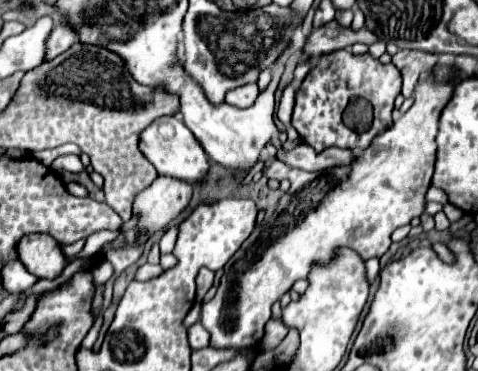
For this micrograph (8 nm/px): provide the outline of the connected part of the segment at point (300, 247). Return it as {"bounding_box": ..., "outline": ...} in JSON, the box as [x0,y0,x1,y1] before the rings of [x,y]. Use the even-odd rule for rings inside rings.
{"bounding_box":[202,70,462,348],"outline":[[[430,70],[418,80],[418,86],[414,90],[414,106],[398,122],[394,122],[392,128],[378,134],[368,150],[364,150],[354,164],[350,164],[348,168],[330,168],[328,172],[304,172],[292,168],[292,174],[288,178],[292,182],[290,192],[282,196],[276,212],[266,222],[262,222],[262,228],[254,228],[240,250],[226,262],[216,296],[210,302],[202,304],[202,326],[210,332],[212,348],[244,348],[248,344],[256,344],[256,340],[264,336],[264,328],[272,318],[274,302],[280,300],[282,294],[286,294],[290,288],[302,294],[308,281],[300,278],[306,278],[316,264],[330,264],[338,256],[340,248],[350,248],[358,252],[362,260],[380,258],[390,246],[392,232],[404,224],[410,224],[414,216],[422,214],[424,194],[434,174],[438,118],[444,106],[450,102],[454,88],[462,80],[456,76],[448,76],[448,80],[438,80],[434,72],[436,70]]]}

